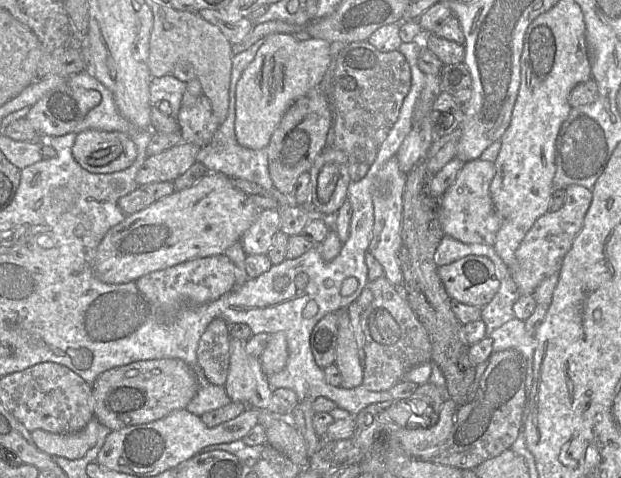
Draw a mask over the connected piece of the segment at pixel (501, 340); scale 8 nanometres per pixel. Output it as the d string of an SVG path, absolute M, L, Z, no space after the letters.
M514 318L495 329L489 337L493 340L492 352L513 348L524 355L528 364L528 374L526 379L528 401L533 380L533 356L537 346L536 338L527 333L525 322L518 318Z

